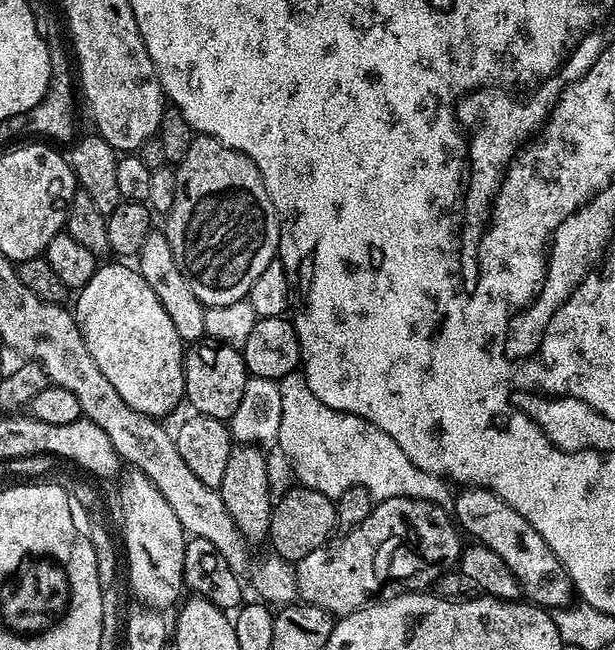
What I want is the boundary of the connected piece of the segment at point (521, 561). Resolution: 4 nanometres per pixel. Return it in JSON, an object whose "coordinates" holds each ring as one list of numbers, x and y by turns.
{"coordinates":[[464,486,459,491,454,496,455,523,465,533,468,531,475,543,494,550,494,554,498,554,498,558,506,562,514,578,518,578,521,593,531,603,545,610,567,605,574,596,572,580,566,574,562,562,558,562,554,550,546,546,542,534,538,534,538,530,534,530,534,526,530,526,530,522,526,522,526,518,518,514,518,510,494,495,489,488]]}

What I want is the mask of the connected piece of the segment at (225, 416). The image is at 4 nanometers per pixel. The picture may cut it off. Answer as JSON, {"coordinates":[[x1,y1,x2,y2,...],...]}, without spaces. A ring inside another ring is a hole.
{"coordinates":[[197,340,187,345,184,354,184,394,186,404,192,407,193,413,218,418,219,420,228,421,238,410,238,402,242,402,242,390,246,390,246,382,250,373,248,367,244,365,244,357,241,349,231,348,217,340]]}

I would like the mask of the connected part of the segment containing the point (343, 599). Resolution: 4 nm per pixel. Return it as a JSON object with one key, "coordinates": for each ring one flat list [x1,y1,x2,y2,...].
{"coordinates":[[395,496,389,500,379,501,362,523,345,531,343,535,341,540,332,538,327,544,310,550,310,554,306,554,294,564,299,599,305,604,318,606,337,617,347,616,349,612,364,607,377,595,375,592,387,580,408,580,419,572,430,571,431,568,439,569,441,566,455,565,462,551,461,533,453,517,445,509,425,500,415,500,405,496]]}

